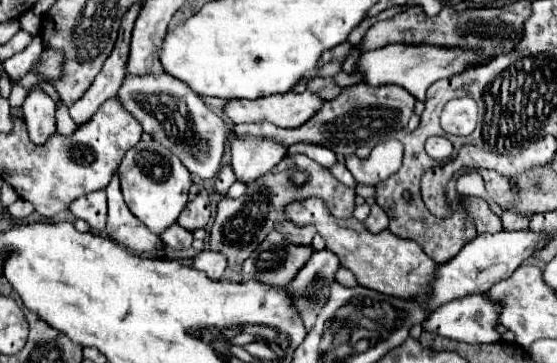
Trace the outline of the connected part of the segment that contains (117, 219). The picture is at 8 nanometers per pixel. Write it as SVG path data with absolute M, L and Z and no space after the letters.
M115 172L109 186L105 188L107 200L109 200L109 218L107 218L107 234L115 242L127 246L129 250L135 250L139 254L143 252L155 252L157 248L163 248L163 242L153 236L135 216L131 216L123 194L119 192L119 174Z

